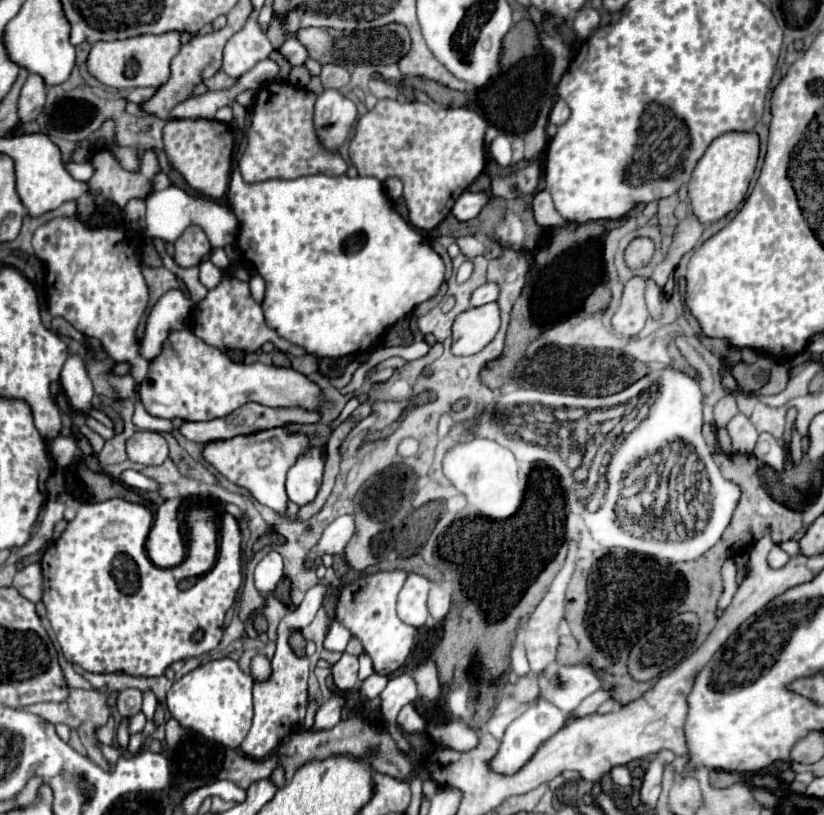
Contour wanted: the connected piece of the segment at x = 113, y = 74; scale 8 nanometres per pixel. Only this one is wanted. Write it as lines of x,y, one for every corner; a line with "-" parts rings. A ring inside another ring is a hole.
167,32
163,36
145,34
113,42
95,42
87,58
87,68
101,84
111,88
137,88
137,86
157,88
167,82
169,64
179,54
179,48
181,48
179,32

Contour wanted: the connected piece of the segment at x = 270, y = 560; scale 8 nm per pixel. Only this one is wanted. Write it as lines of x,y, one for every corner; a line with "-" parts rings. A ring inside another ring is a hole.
277,552
267,554
255,570
255,586
261,594
271,594
283,576
283,560

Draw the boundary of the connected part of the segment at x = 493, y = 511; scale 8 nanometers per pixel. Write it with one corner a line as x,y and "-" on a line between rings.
475,438
453,446
443,460
443,472
451,484
461,494
465,494
467,502
479,510
481,516
505,520
513,516
523,502
525,486
519,482
519,464
515,460
515,454
493,440

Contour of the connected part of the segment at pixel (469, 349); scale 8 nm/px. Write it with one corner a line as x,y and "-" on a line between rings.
495,302
469,308
457,314
453,322
453,346
455,356
467,356
483,350
495,332
499,330
499,308

